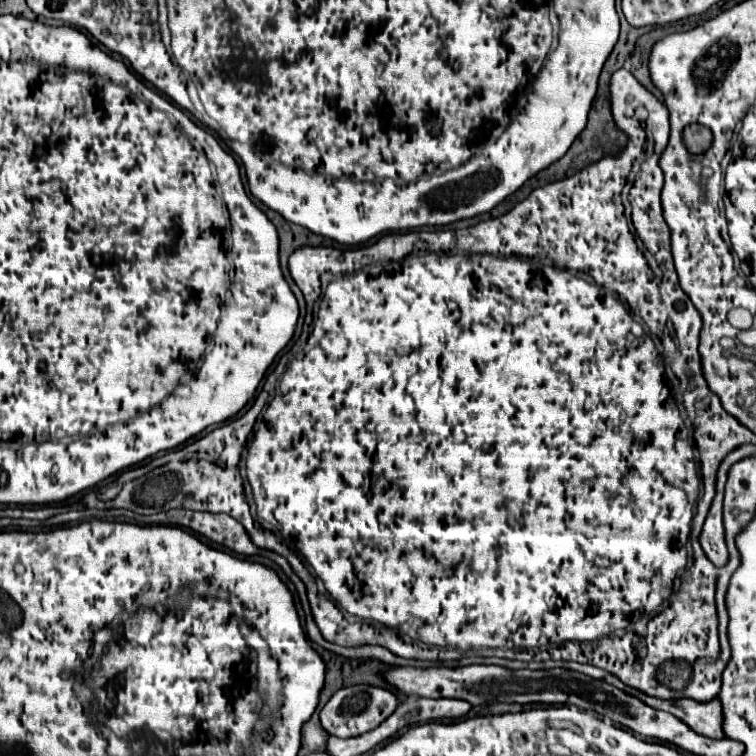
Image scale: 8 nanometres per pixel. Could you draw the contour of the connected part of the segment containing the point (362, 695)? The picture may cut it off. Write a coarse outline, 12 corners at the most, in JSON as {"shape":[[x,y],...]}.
{"shape":[[341,688],[319,712],[329,736],[377,728],[395,708],[385,688]]}

